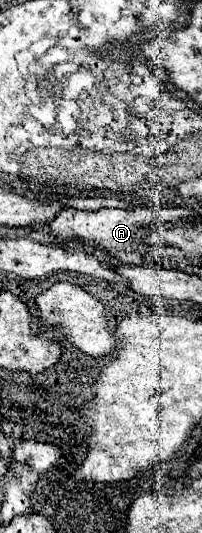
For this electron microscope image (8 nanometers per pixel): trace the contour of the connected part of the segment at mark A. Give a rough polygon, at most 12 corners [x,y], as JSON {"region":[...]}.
{"region":[[186,208],[64,210],[50,222],[56,242],[96,242],[139,265],[154,220]]}

